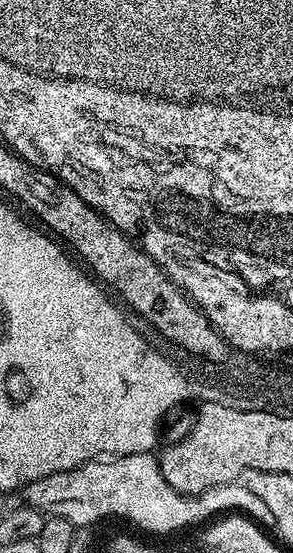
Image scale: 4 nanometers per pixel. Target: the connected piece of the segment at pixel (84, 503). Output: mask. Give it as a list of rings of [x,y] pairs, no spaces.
[[[149,452],[140,454],[128,454],[127,456],[116,456],[113,458],[99,458],[88,464],[82,464],[67,472],[48,474],[36,482],[27,484],[21,489],[20,496],[23,496],[25,503],[42,512],[46,516],[59,516],[76,526],[97,525],[97,520],[106,520],[109,516],[119,516],[146,532],[178,532],[181,528],[190,528],[193,524],[202,524],[221,512],[243,512],[243,517],[249,518],[259,526],[273,525],[272,510],[248,490],[245,483],[235,482],[232,484],[221,484],[212,490],[204,490],[198,496],[182,496],[168,482],[164,482],[164,474],[158,465],[158,456]]]

